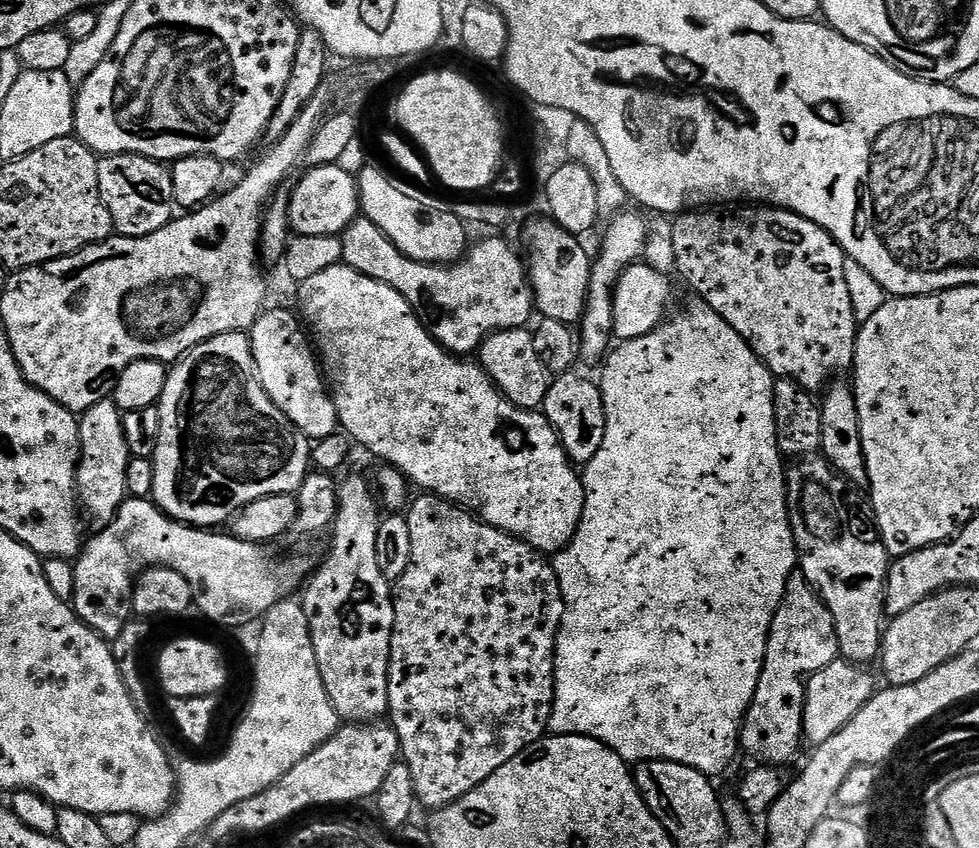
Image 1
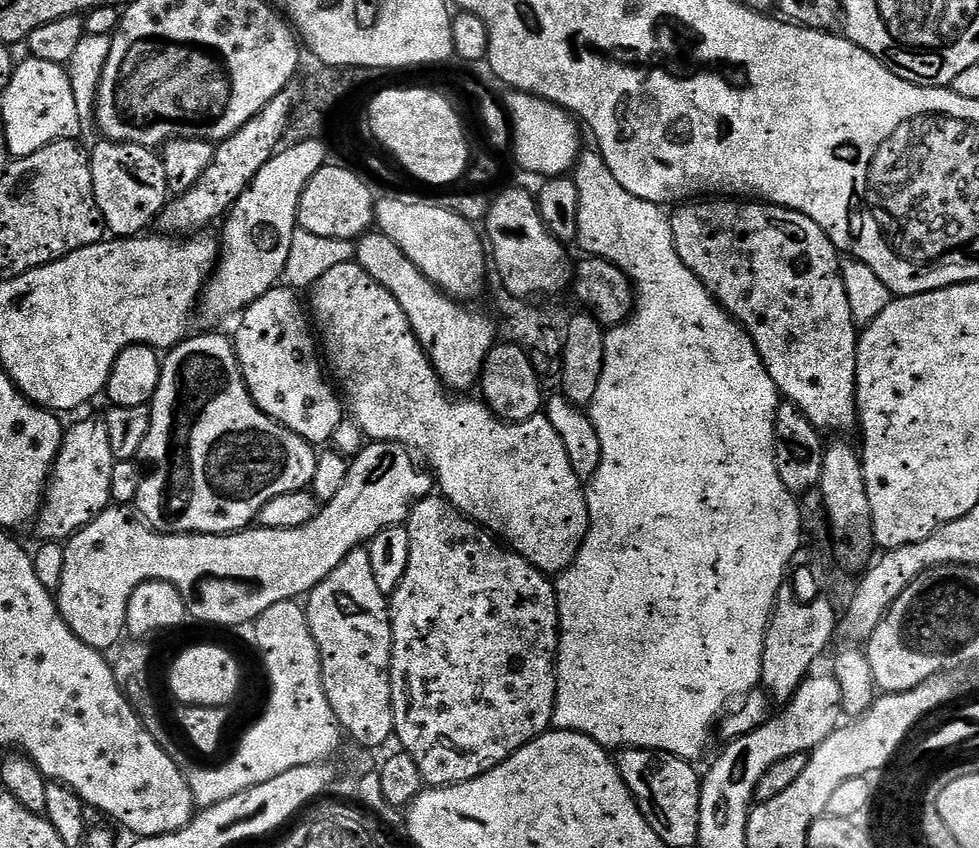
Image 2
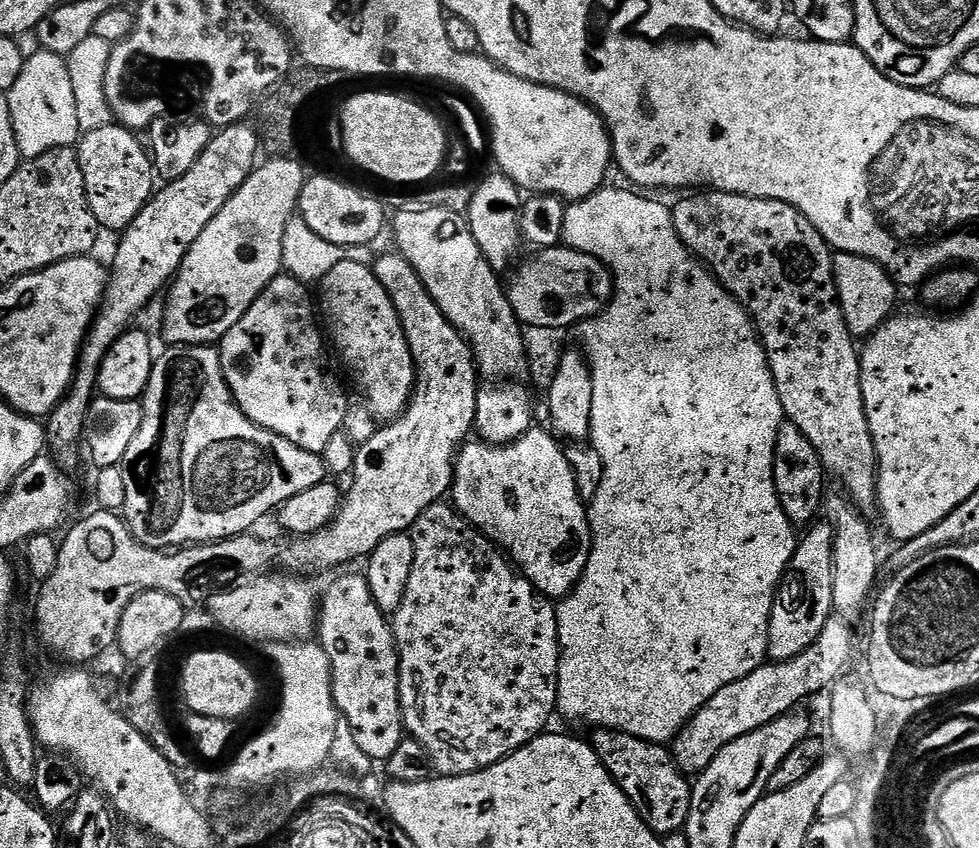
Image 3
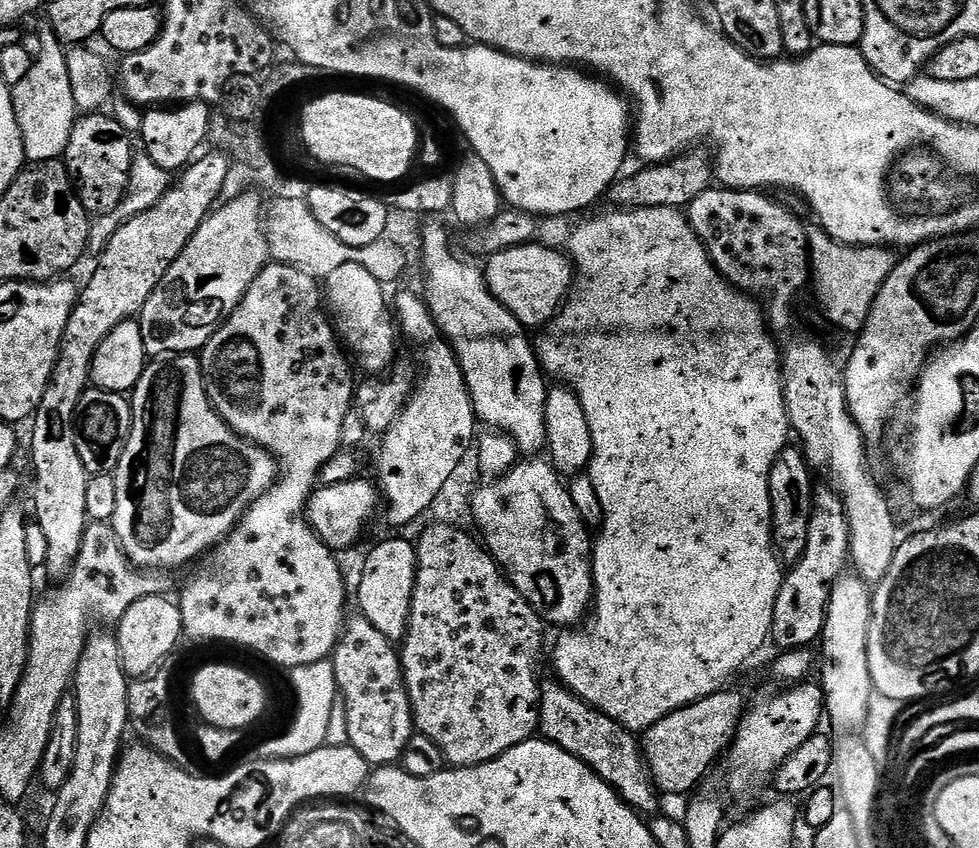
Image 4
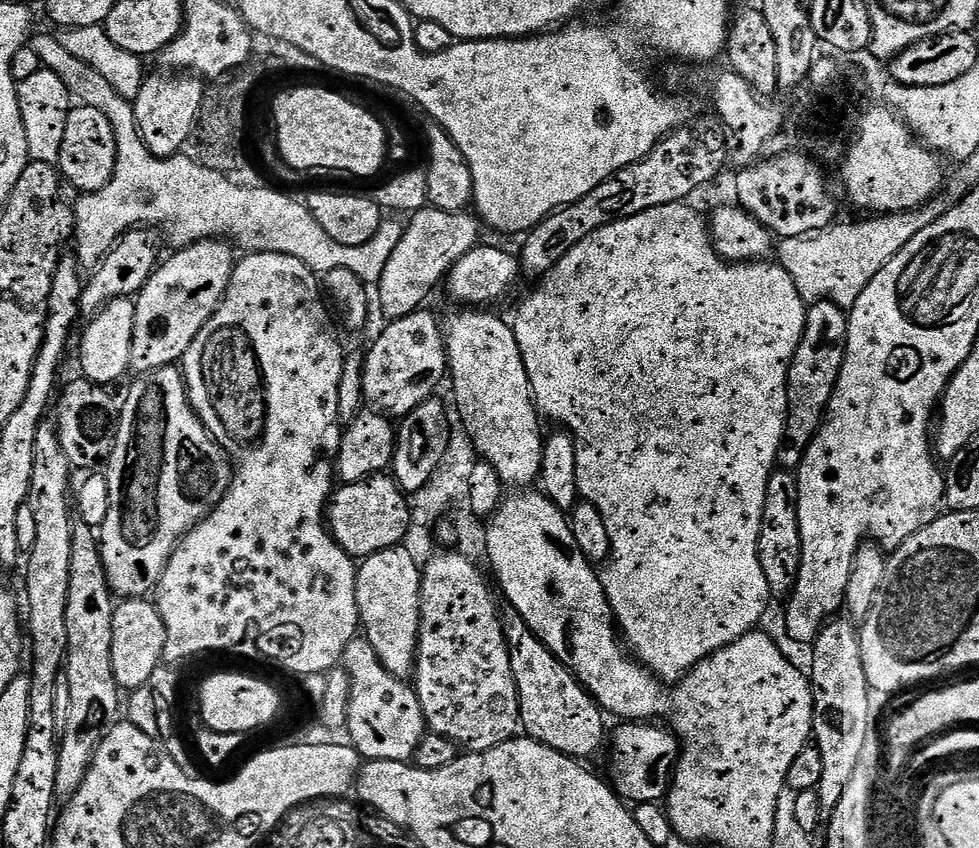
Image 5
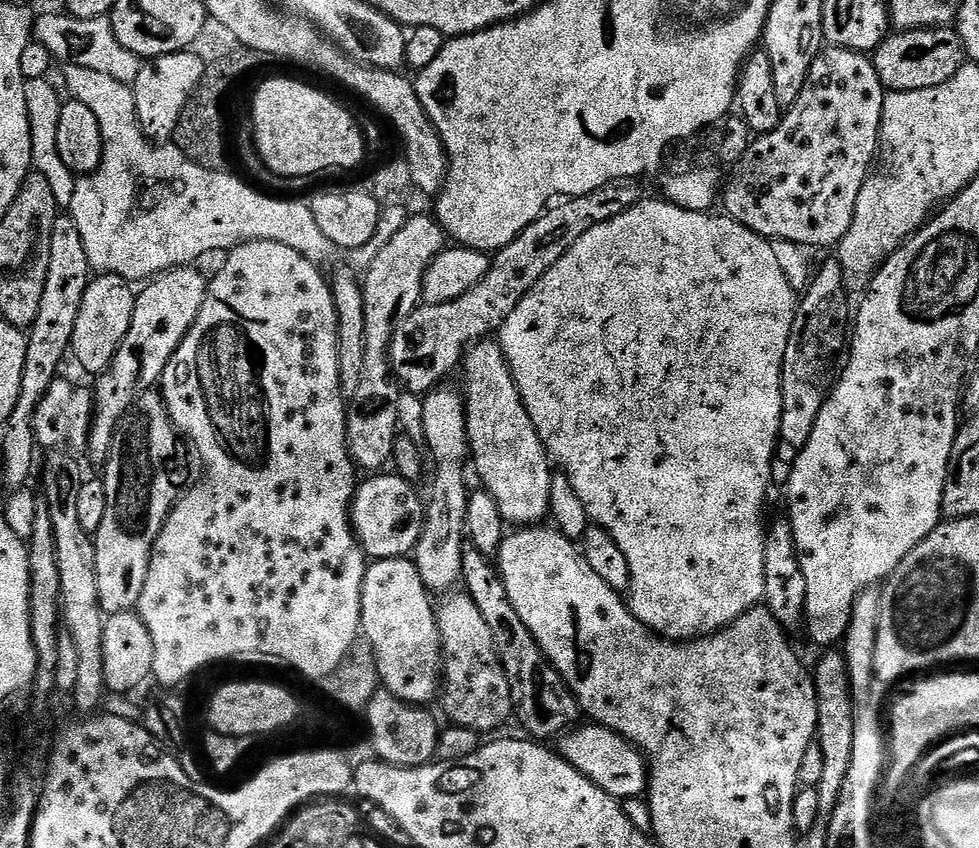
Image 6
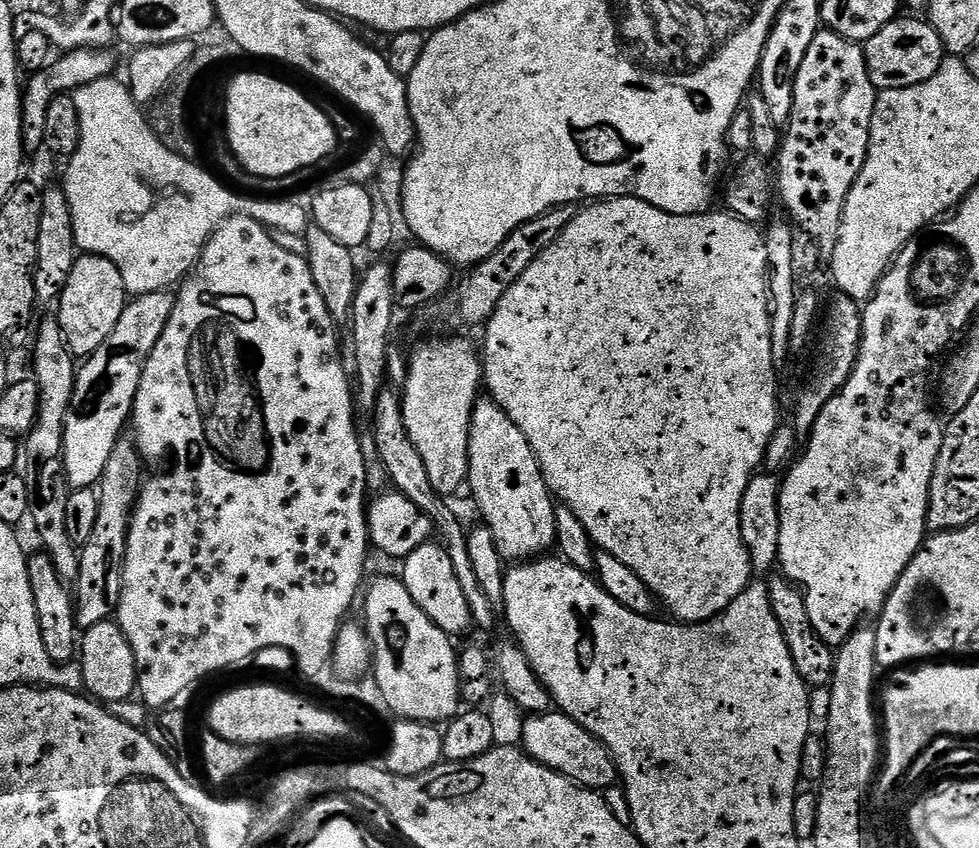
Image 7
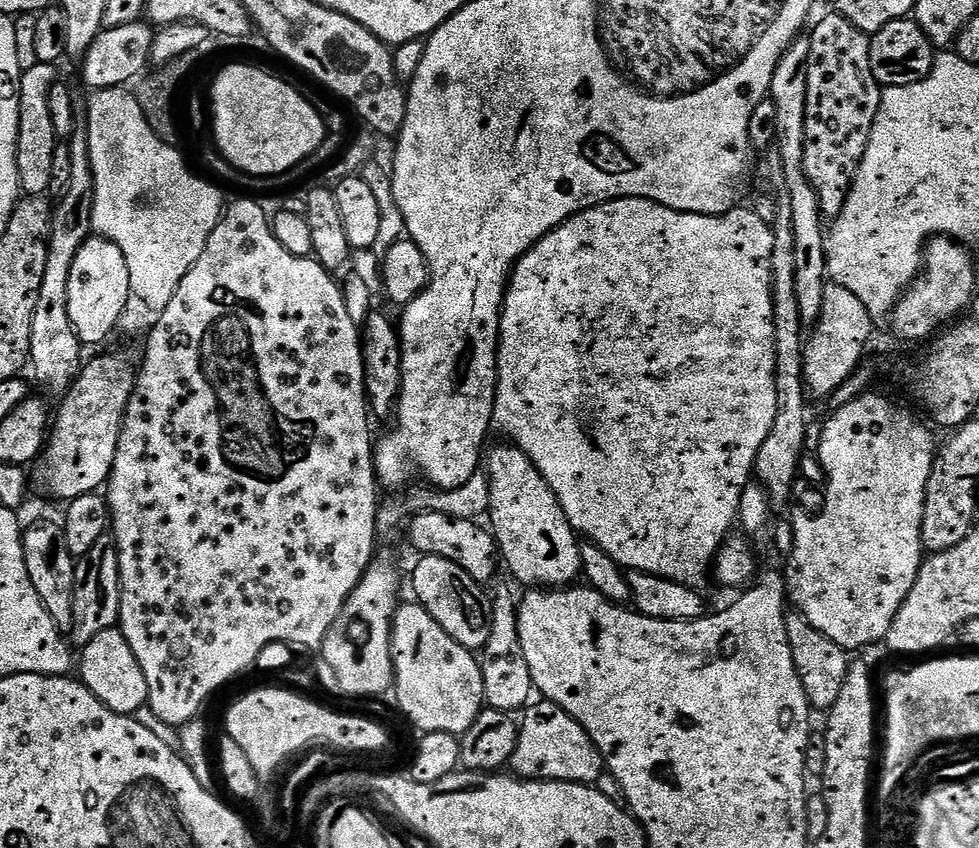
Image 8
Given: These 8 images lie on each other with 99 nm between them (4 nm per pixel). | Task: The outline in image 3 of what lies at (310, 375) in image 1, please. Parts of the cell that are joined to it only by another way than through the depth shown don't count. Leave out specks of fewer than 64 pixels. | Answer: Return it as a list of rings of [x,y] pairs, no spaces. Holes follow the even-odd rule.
[[[275,276],[270,286],[266,286],[266,290],[258,294],[250,310],[246,310],[246,314],[242,314],[237,324],[219,341],[218,347],[222,374],[242,414],[246,414],[246,418],[254,421],[259,428],[265,428],[294,442],[294,446],[302,450],[323,454],[330,438],[342,431],[350,400],[344,397],[339,382],[328,373],[328,368],[324,365],[326,340],[318,323],[313,297],[311,300],[308,292],[305,284],[301,280],[295,280],[293,276]]]

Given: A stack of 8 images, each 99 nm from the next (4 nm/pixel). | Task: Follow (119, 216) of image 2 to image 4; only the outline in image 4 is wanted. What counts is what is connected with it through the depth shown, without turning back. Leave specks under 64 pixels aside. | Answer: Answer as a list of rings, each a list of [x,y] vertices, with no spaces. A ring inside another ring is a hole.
[[[112,114],[81,115],[74,130],[70,130],[70,142],[66,142],[62,159],[68,168],[68,177],[72,179],[76,195],[89,214],[111,212],[123,198],[132,169],[132,140],[130,133]]]

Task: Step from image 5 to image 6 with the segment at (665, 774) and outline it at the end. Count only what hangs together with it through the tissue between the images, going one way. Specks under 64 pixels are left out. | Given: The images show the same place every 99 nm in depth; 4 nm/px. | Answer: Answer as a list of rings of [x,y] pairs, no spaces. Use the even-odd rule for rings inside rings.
[[[595,722],[577,726],[559,737],[558,751],[560,757],[578,774],[590,778],[594,786],[606,790],[615,800],[625,801],[632,797],[643,797],[648,786],[648,761],[644,759],[643,752],[636,745],[631,744],[622,734],[610,730],[606,726]]]

